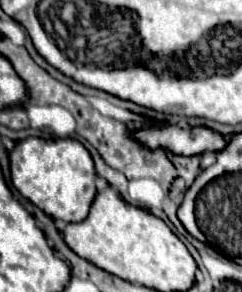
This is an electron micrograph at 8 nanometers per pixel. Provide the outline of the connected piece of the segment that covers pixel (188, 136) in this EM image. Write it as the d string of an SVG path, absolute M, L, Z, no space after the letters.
M168 125L158 129L134 131L134 137L150 149L162 147L178 155L200 155L204 151L220 151L226 145L220 133L206 127L180 129L176 125Z

